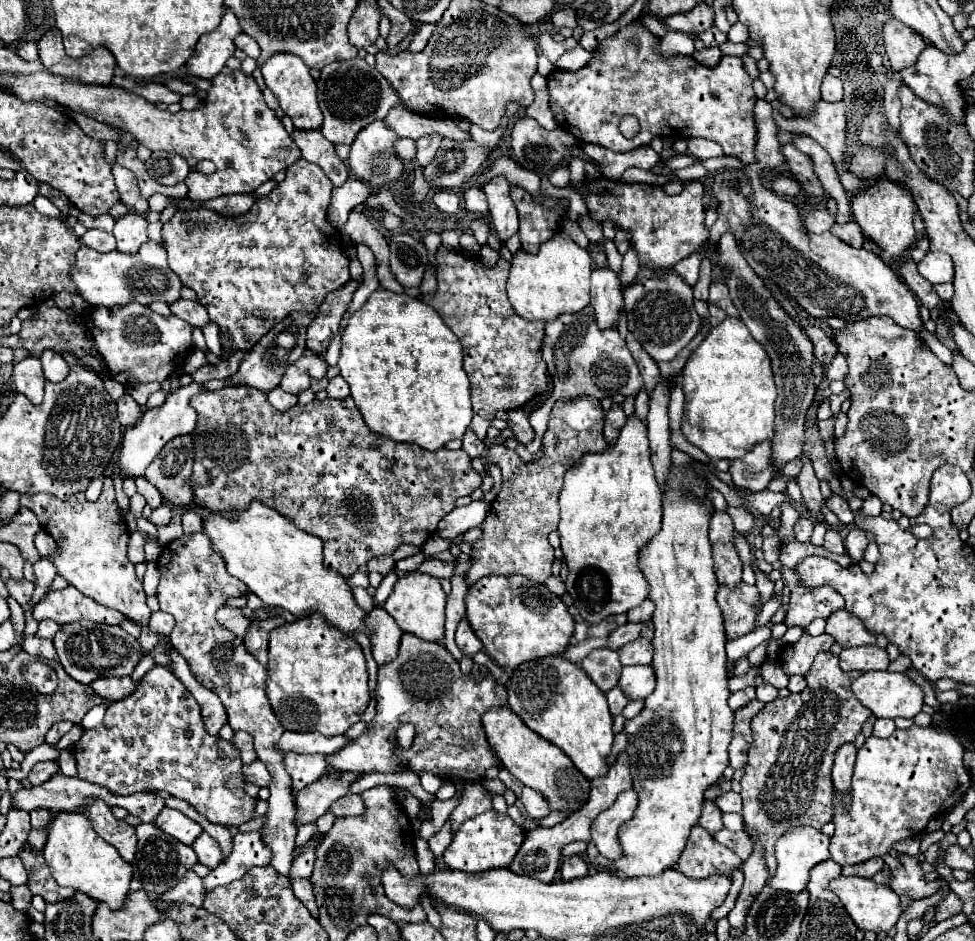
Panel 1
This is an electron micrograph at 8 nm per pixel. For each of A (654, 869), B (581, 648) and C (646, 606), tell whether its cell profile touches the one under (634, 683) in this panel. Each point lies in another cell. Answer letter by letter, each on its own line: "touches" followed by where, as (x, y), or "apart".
A: touches (655, 681)
B: apart
C: apart

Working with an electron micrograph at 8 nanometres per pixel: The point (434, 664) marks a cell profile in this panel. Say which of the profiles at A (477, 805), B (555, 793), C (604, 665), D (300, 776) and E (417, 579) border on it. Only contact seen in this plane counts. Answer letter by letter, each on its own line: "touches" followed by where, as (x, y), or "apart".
A: touches (473, 780)
B: touches (483, 727)
C: apart
D: touches (326, 761)
E: touches (421, 637)

